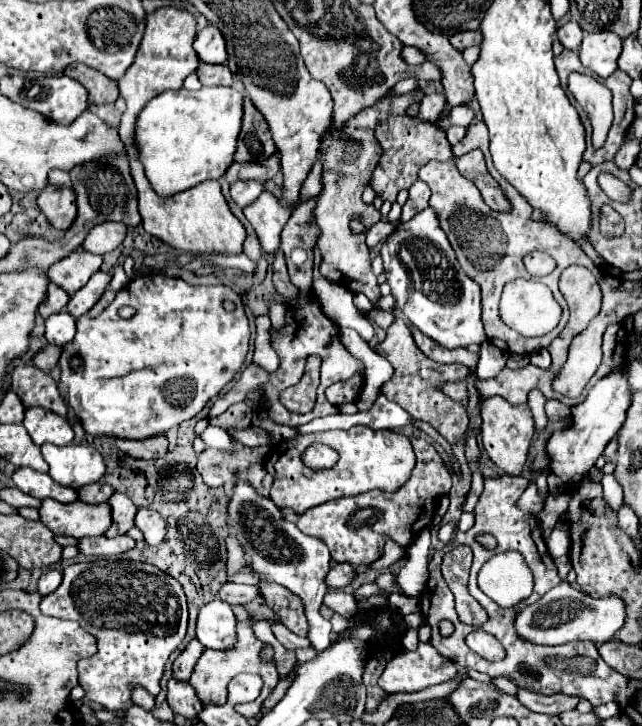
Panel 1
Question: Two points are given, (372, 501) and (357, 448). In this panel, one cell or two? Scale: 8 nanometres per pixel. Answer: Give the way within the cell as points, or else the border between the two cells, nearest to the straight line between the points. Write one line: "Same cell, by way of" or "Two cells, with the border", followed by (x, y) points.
Two cells, with the border (317, 506), (331, 500), (358, 496), (373, 490), (388, 493), (399, 490), (408, 480), (416, 464), (416, 456), (410, 440)

